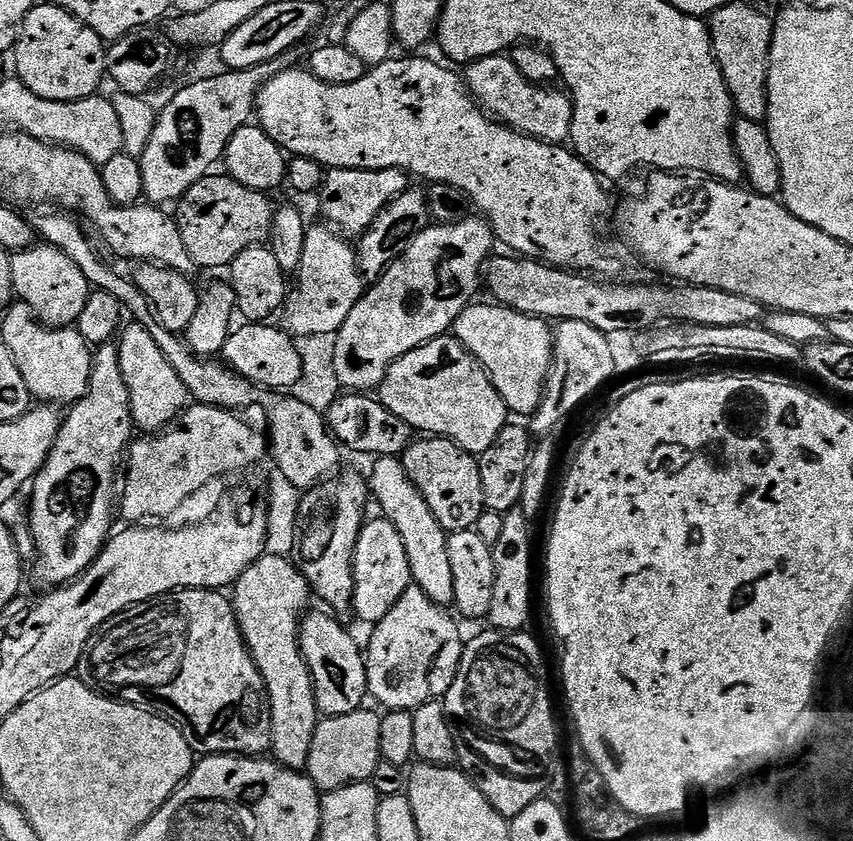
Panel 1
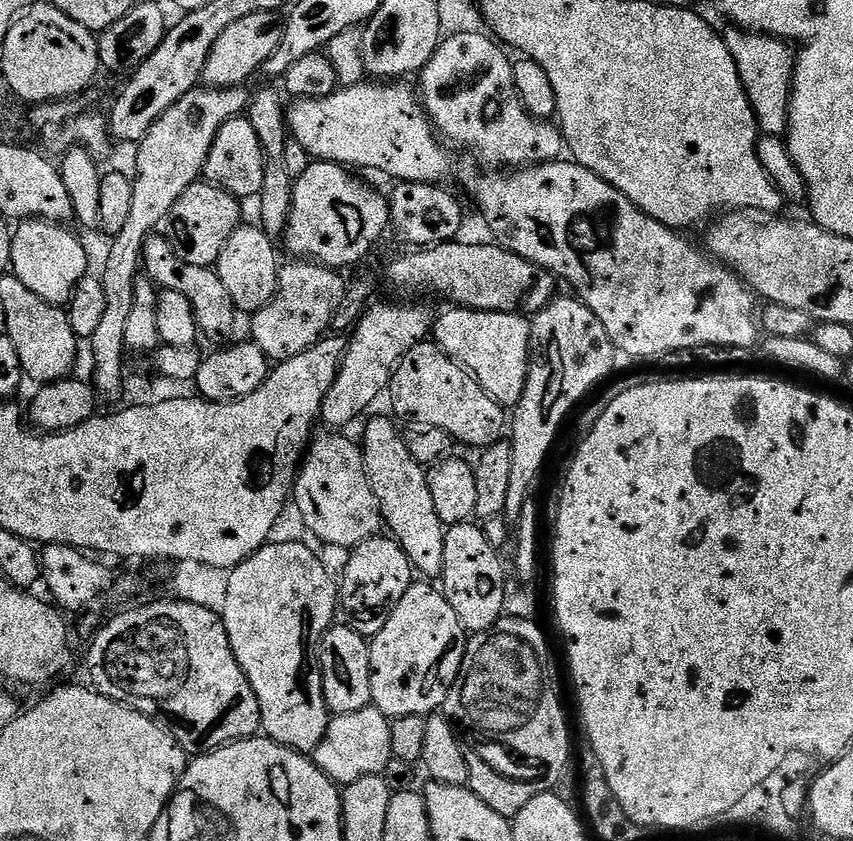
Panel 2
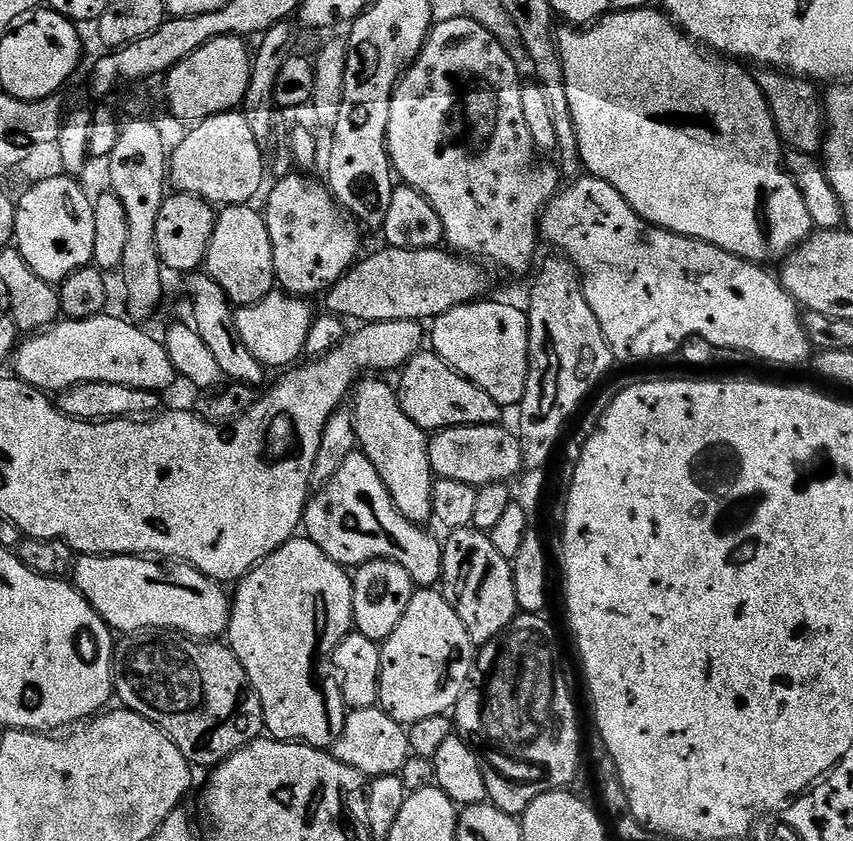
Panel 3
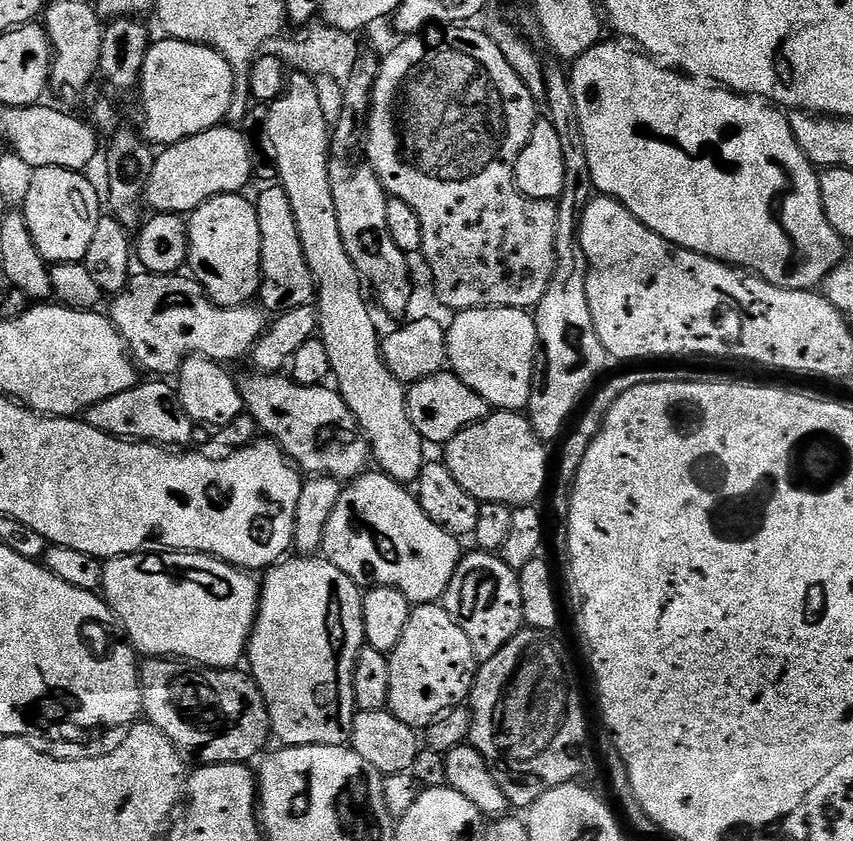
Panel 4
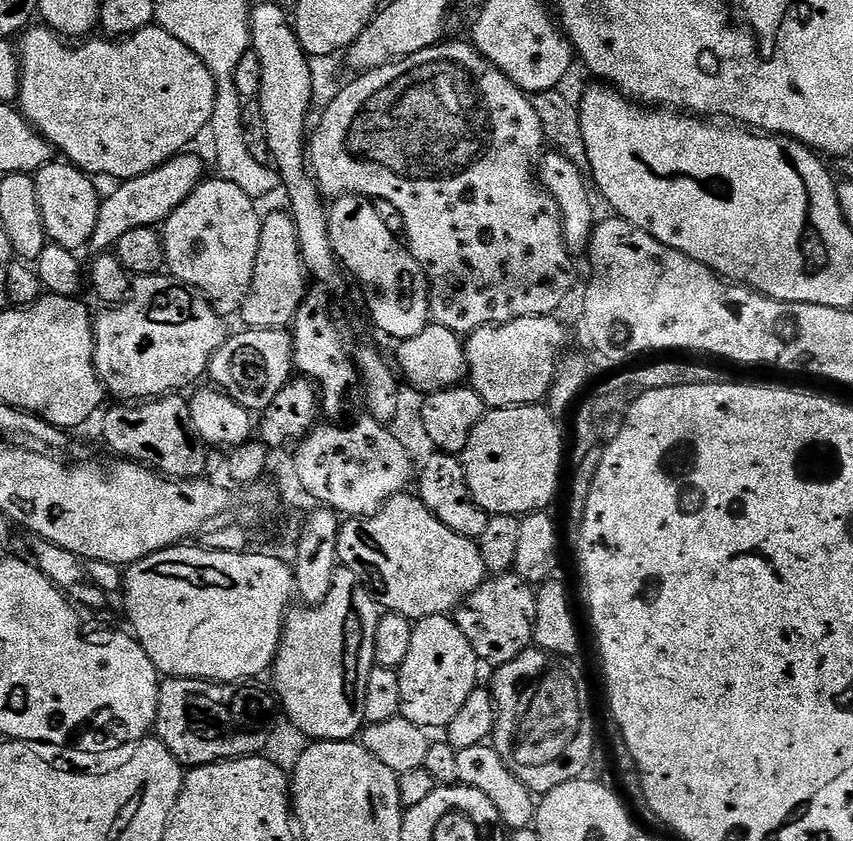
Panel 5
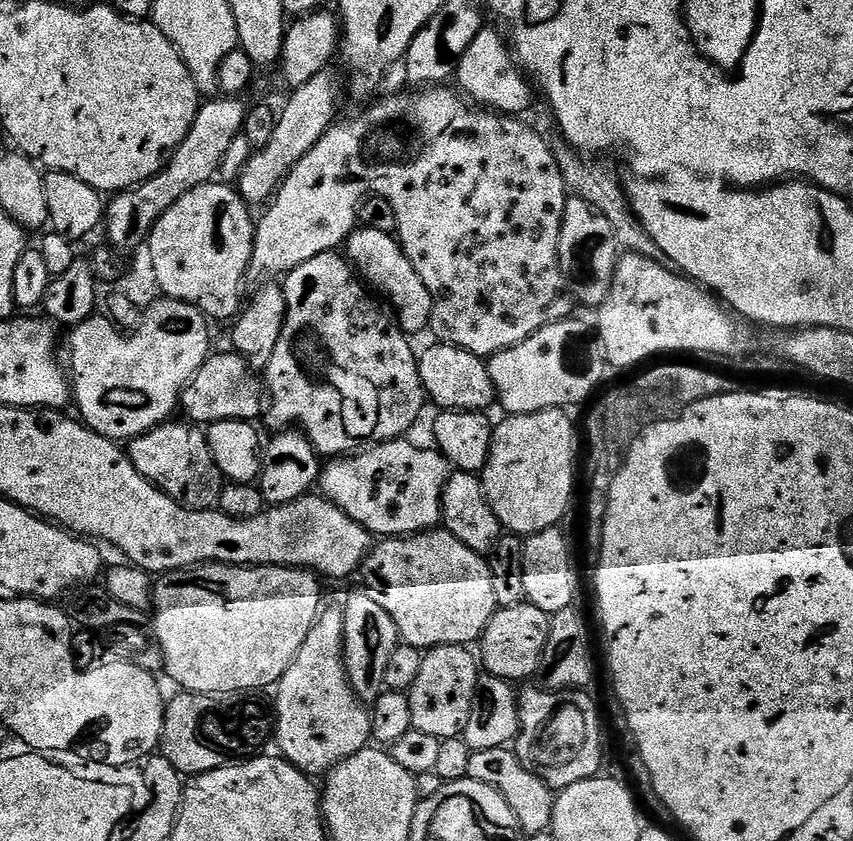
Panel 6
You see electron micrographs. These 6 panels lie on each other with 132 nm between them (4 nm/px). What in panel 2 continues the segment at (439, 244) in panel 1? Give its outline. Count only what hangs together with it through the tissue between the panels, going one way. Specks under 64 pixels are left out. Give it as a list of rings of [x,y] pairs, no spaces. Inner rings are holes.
[[[424,302],[396,303],[400,304],[373,303],[365,311],[364,315],[361,316],[354,331],[351,333],[348,340],[348,351],[344,361],[340,364],[334,386],[330,390],[330,394],[326,394],[324,405],[320,411],[320,420],[323,423],[328,423],[325,425],[329,429],[344,430],[347,424],[354,423],[383,392],[385,395],[389,391],[392,374],[395,372],[397,366],[400,365],[400,359],[406,354],[410,354],[410,350],[414,350],[414,346],[423,344],[429,339],[430,333],[434,328],[434,312],[431,312],[426,305],[420,304]]]

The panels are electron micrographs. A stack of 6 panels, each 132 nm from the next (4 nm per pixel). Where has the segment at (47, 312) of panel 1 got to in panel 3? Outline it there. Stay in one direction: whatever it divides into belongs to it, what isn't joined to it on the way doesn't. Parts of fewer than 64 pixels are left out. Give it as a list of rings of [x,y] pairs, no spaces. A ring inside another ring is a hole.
[[[67,174],[48,176],[37,182],[33,188],[25,190],[16,200],[16,235],[14,246],[26,258],[26,266],[34,270],[38,278],[58,286],[70,274],[89,267],[94,254],[94,203],[84,193],[84,185],[79,179]]]

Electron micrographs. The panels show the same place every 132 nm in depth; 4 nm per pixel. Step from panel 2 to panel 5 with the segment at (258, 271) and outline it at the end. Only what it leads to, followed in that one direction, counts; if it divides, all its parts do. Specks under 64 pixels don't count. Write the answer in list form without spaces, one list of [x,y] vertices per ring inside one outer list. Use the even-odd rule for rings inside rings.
[[[208,178],[162,225],[167,271],[196,289],[225,318],[235,317],[250,294],[262,219],[256,208],[257,201],[242,194],[234,182]]]

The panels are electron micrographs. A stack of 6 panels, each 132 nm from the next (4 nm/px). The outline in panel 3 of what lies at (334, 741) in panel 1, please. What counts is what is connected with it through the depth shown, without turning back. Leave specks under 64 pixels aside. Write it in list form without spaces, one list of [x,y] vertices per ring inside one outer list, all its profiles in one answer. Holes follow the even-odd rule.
[[[379,706],[349,711],[344,718],[342,734],[330,751],[339,764],[365,778],[397,775],[410,755],[405,725],[394,722],[394,718]]]

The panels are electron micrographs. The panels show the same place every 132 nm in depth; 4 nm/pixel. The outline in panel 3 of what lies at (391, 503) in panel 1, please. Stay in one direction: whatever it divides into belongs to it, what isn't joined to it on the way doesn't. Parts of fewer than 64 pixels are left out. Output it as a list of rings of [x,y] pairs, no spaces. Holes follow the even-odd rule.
[[[361,379],[354,388],[354,399],[350,404],[356,442],[359,451],[370,458],[370,466],[378,470],[378,478],[386,486],[394,506],[398,506],[398,514],[410,522],[424,526],[427,520],[433,519],[432,486],[434,473],[430,466],[428,453],[429,433],[419,428],[410,417],[404,413],[400,398],[395,387],[387,384],[387,379]]]

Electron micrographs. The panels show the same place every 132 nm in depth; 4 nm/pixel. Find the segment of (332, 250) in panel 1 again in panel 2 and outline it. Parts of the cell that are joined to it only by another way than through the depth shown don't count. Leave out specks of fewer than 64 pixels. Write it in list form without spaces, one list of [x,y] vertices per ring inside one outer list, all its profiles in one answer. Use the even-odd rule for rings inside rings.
[[[304,258],[292,263],[296,264],[285,263],[281,267],[280,283],[273,300],[251,317],[251,343],[260,347],[272,362],[289,360],[323,340],[331,329],[338,306],[342,306],[344,301],[346,280],[340,277],[343,275],[337,269],[326,268]]]

